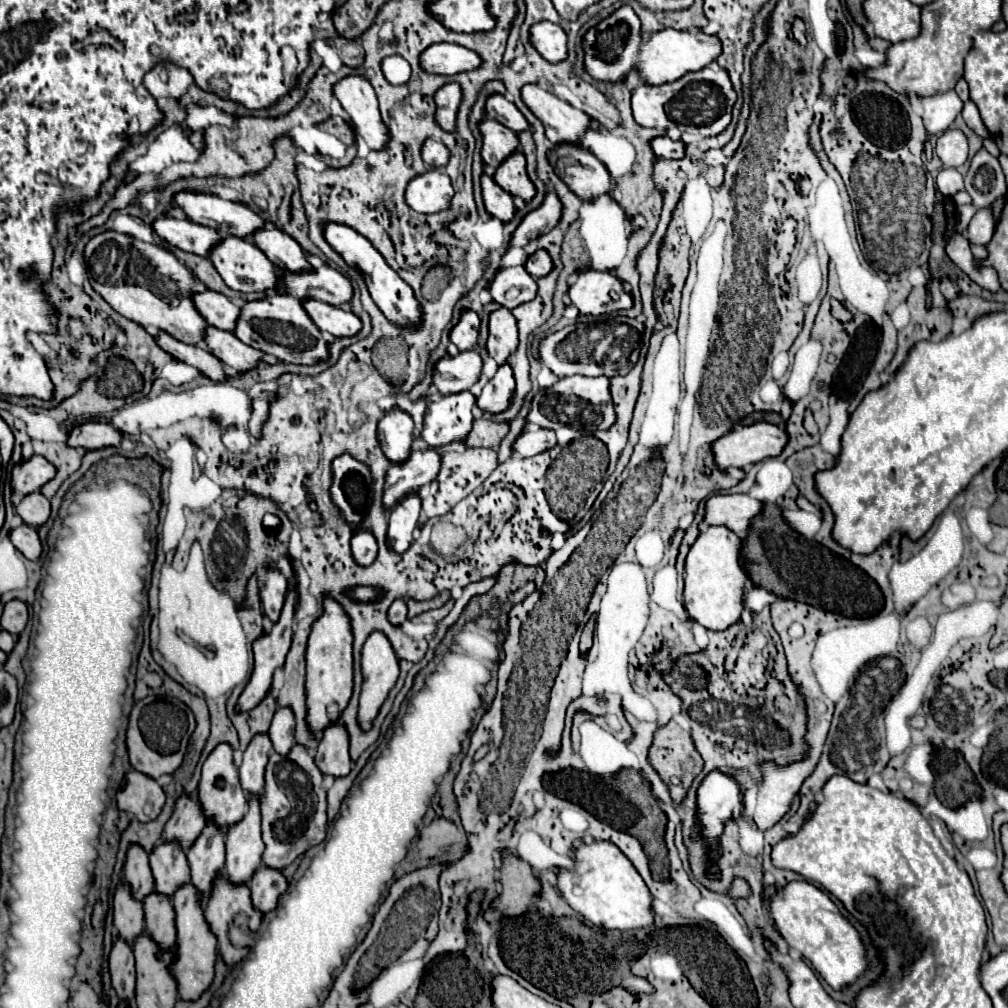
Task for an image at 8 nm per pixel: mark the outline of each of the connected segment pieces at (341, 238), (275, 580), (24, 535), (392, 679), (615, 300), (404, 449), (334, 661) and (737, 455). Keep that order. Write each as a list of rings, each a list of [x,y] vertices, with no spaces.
[[[324,222],[324,238],[344,258],[344,262],[348,266],[358,268],[358,272],[362,274],[362,278],[366,282],[366,288],[368,288],[372,300],[376,302],[376,306],[384,312],[384,316],[390,322],[406,326],[410,322],[420,320],[420,306],[418,306],[418,300],[414,298],[412,288],[386,264],[384,256],[372,246],[372,242],[368,238],[358,234],[354,228],[348,228],[346,224],[336,224],[336,222]]]
[[[270,566],[266,568],[266,576],[264,576],[264,586],[260,588],[260,602],[264,608],[264,614],[276,622],[284,604],[284,596],[288,592],[288,582],[284,578],[284,574],[280,572],[278,566]]]
[[[22,524],[22,526],[14,528],[14,530],[10,532],[10,540],[12,540],[12,544],[14,544],[26,558],[30,558],[30,560],[36,560],[36,558],[40,556],[40,552],[42,552],[42,544],[40,544],[40,540],[38,540],[38,534],[36,534],[36,530],[34,530],[32,526],[28,526],[28,524]]]
[[[380,630],[372,632],[362,648],[362,674],[364,684],[360,694],[358,718],[360,726],[368,730],[398,678],[396,652],[390,640]]]
[[[596,270],[580,272],[578,280],[570,284],[568,296],[572,300],[572,306],[576,306],[580,314],[592,314],[592,316],[600,316],[612,310],[622,310],[632,306],[632,296],[622,290],[622,282],[612,272],[596,272]]]
[[[394,408],[386,412],[378,424],[378,442],[390,462],[402,462],[408,458],[414,440],[414,422],[408,412]]]
[[[322,596],[322,614],[312,624],[312,634],[306,652],[306,696],[308,696],[308,726],[318,736],[322,730],[336,722],[352,696],[352,628],[350,618],[342,604],[332,596]]]
[[[756,422],[752,426],[736,428],[718,438],[712,444],[712,458],[714,464],[722,470],[730,466],[742,468],[746,464],[756,464],[764,458],[778,456],[786,442],[788,436],[784,428],[768,422]]]

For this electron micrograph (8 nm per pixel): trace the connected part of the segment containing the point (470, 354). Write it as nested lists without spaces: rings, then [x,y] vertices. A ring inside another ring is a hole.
[[[464,350],[456,356],[444,356],[432,366],[432,384],[444,396],[464,392],[478,380],[480,368],[482,360],[474,350]]]

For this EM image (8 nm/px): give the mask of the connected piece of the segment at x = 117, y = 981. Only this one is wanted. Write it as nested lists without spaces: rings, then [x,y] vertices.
[[[114,940],[112,950],[110,950],[110,958],[108,958],[108,966],[110,966],[110,976],[112,976],[112,986],[118,994],[118,998],[134,998],[134,954],[132,948],[128,948],[128,944],[124,944],[124,940]]]

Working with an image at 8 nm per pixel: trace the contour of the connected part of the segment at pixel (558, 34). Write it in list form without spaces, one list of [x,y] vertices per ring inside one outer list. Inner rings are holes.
[[[536,22],[530,26],[530,44],[548,62],[560,62],[566,58],[566,34],[558,24]]]

